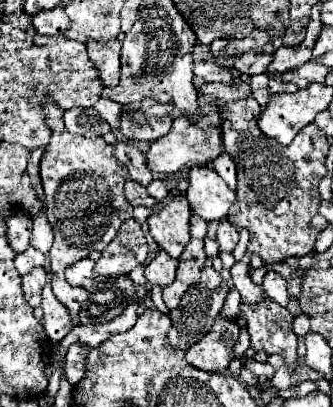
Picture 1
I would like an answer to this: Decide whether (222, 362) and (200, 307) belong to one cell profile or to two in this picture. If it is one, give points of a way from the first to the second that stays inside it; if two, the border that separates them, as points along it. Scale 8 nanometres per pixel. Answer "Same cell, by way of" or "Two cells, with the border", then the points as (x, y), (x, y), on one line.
Two cells, with the border (185, 352), (194, 343), (201, 341), (202, 337), (205, 337), (206, 333), (210, 332), (214, 321), (217, 321), (217, 318), (219, 318)

